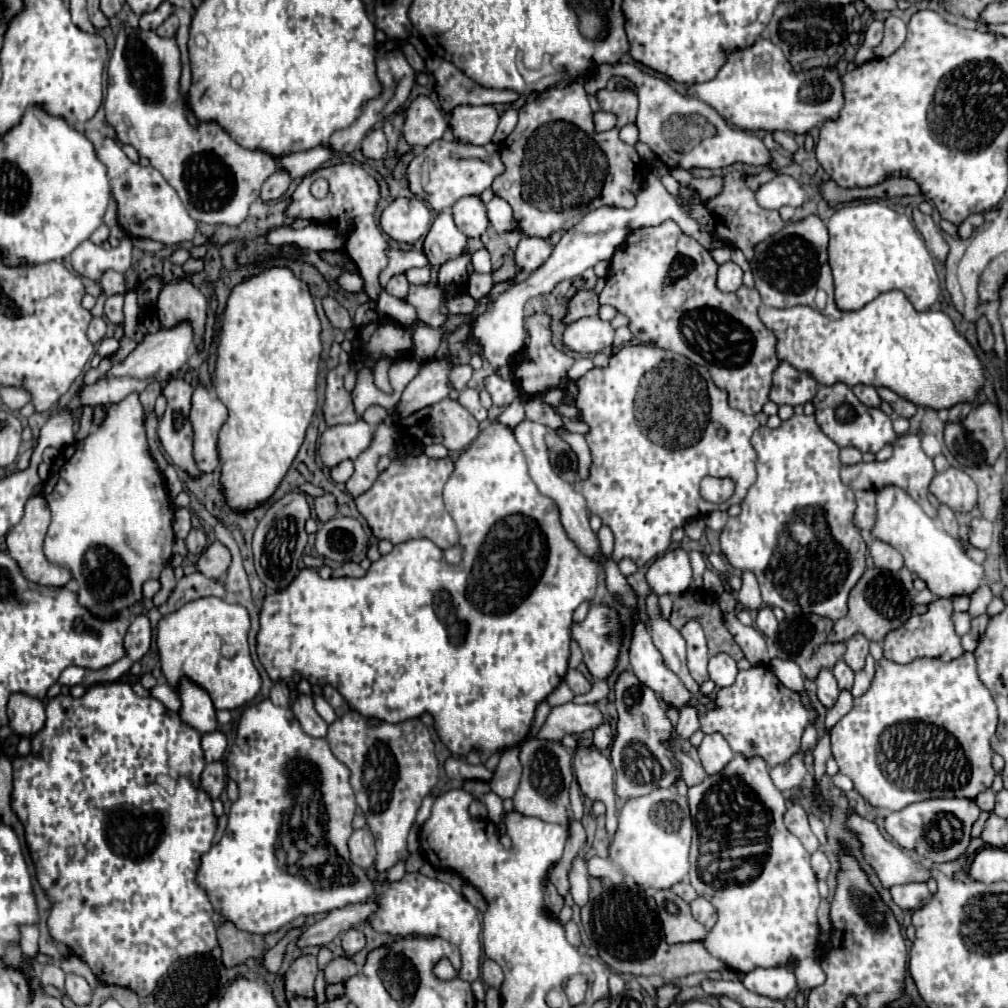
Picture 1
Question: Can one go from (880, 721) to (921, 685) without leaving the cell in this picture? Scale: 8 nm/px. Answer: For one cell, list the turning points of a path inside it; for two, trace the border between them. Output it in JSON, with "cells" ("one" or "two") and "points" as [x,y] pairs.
{"cells":"one","points":[[899,715]]}

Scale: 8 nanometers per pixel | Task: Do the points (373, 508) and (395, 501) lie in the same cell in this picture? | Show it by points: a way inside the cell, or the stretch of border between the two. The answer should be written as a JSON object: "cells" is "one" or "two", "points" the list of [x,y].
{"cells":"one","points":[[382,500]]}

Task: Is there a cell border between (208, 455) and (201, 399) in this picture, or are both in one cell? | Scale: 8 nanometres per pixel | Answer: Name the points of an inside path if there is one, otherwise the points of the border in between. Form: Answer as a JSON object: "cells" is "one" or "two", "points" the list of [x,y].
{"cells":"one","points":[[204,427]]}

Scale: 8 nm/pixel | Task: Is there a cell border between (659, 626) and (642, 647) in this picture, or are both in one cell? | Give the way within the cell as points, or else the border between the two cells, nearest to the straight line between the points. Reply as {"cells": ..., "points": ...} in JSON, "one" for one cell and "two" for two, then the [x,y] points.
{"cells":"two","points":[[648,625],[654,646],[662,653],[666,666],[669,666],[670,670],[673,670],[680,677],[680,680],[686,685],[688,690],[699,694]]}

